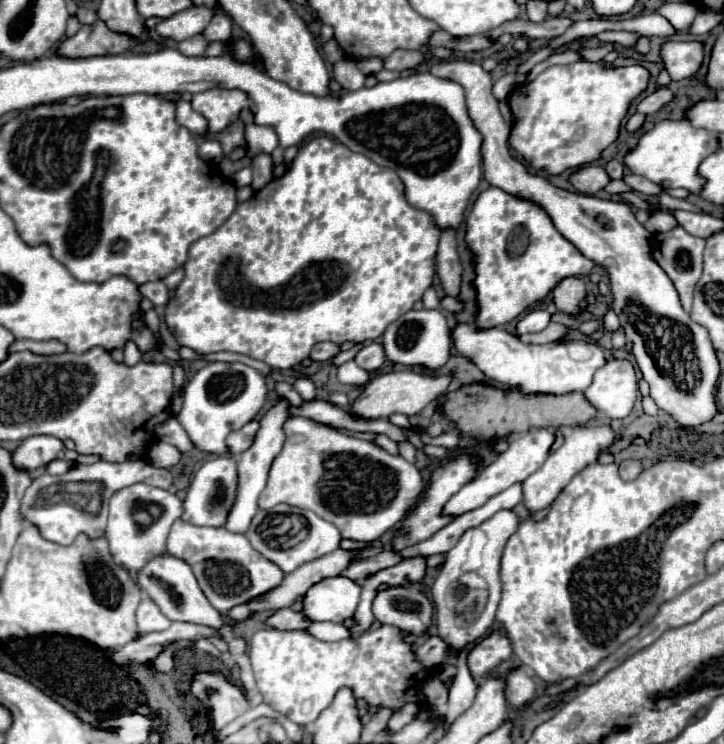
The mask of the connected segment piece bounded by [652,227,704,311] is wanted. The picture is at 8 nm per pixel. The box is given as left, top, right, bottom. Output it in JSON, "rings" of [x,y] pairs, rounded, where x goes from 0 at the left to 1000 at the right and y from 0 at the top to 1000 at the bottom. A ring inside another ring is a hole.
{"rings":[[[942,305],[901,319],[901,343],[928,375],[945,418],[953,418],[959,383],[970,370],[970,337],[972,321],[948,313]]]}

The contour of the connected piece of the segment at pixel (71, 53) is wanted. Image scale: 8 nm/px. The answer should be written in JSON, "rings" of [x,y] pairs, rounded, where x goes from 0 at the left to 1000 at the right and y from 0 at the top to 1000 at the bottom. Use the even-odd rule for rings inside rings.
{"rings":[[[135,26],[127,34],[113,34],[102,50],[86,55],[80,63],[80,71],[91,77],[166,74],[180,69],[180,63],[182,63],[180,47],[152,42],[149,34]]]}

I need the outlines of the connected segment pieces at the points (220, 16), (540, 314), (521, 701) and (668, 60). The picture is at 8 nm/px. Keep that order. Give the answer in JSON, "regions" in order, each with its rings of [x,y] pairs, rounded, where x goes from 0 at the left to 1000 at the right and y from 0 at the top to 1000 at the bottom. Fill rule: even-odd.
{"regions":[[[[307,15],[298,17],[293,23],[293,28],[287,31],[287,36],[279,42],[279,47],[282,47],[282,52],[287,58],[318,52],[320,50],[320,28],[318,28],[318,23],[312,17],[307,17]]],[[[738,415],[732,421],[727,421],[727,426],[715,434],[715,450],[721,448],[743,448],[749,442],[757,440],[762,423],[754,415]]],[[[713,894],[710,899],[704,899],[699,905],[696,915],[699,915],[699,929],[696,929],[699,942],[710,953],[727,948],[740,934],[740,921],[738,921],[735,905],[724,894]]],[[[920,55],[914,60],[914,82],[931,109],[956,103],[972,82],[972,60],[964,55]]]]}

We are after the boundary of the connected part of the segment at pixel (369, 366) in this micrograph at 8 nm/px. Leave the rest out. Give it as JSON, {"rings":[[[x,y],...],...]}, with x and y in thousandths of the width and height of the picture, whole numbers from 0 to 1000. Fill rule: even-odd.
{"rings":[[[517,458],[517,461],[503,464],[503,466],[500,466],[500,469],[492,474],[489,485],[492,485],[492,488],[500,493],[500,496],[506,496],[508,501],[514,501],[514,499],[519,499],[519,496],[525,496],[525,493],[530,491],[533,477],[530,477],[528,464]]]}

